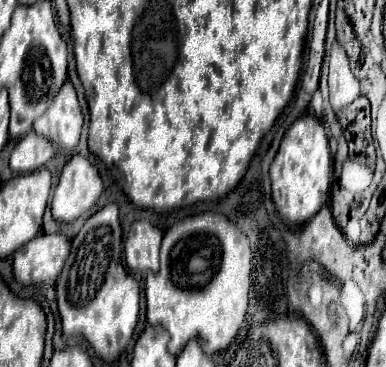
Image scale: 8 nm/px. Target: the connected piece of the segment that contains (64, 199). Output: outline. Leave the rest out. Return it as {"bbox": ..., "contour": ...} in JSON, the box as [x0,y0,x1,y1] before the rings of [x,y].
{"bbox":[52,154,102,222],"contour":[[[74,154],[58,180],[52,198],[52,216],[60,222],[72,222],[94,206],[102,192],[102,178],[98,168],[82,154]]]}

